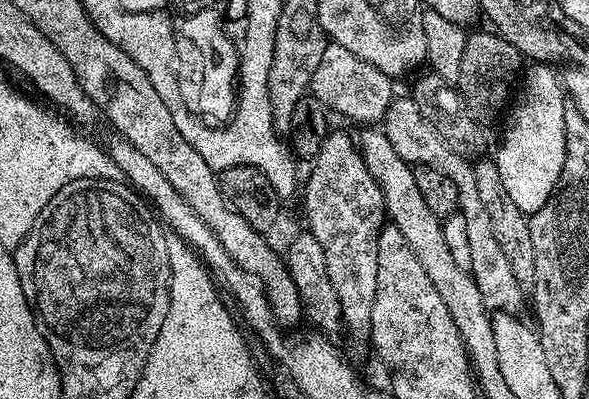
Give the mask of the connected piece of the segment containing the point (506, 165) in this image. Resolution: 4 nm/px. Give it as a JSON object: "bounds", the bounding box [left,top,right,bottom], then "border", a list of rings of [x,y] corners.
{"bounds":[494,62,566,214],"border":[[[532,62],[523,69],[510,108],[509,128],[500,140],[500,149],[494,153],[506,194],[510,194],[514,206],[526,214],[546,206],[559,185],[562,166],[566,162],[566,93],[561,77],[552,68],[555,67],[548,62]]]}

